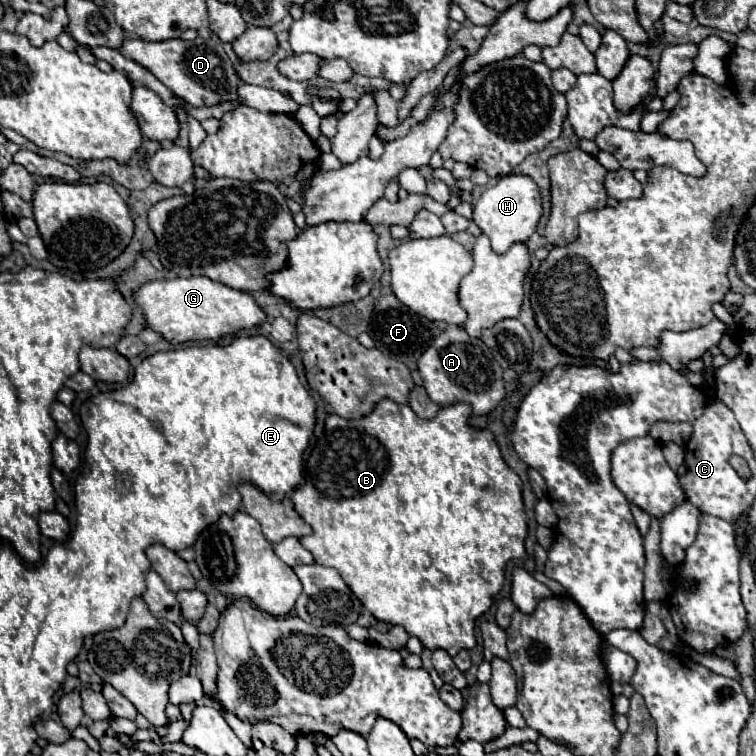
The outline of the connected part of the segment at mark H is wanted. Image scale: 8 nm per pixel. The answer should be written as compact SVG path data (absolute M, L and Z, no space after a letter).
M502 176L494 186L488 186L478 202L474 204L474 222L478 228L490 238L492 250L496 254L508 252L508 248L516 242L526 242L542 216L542 198L538 186L530 176Z

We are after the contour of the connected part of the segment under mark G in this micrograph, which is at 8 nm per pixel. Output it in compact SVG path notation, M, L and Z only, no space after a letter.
M206 276L150 280L134 292L134 302L144 314L146 326L162 334L170 344L184 344L190 340L218 340L220 336L238 328L252 328L266 316L254 302L252 294L226 288Z

